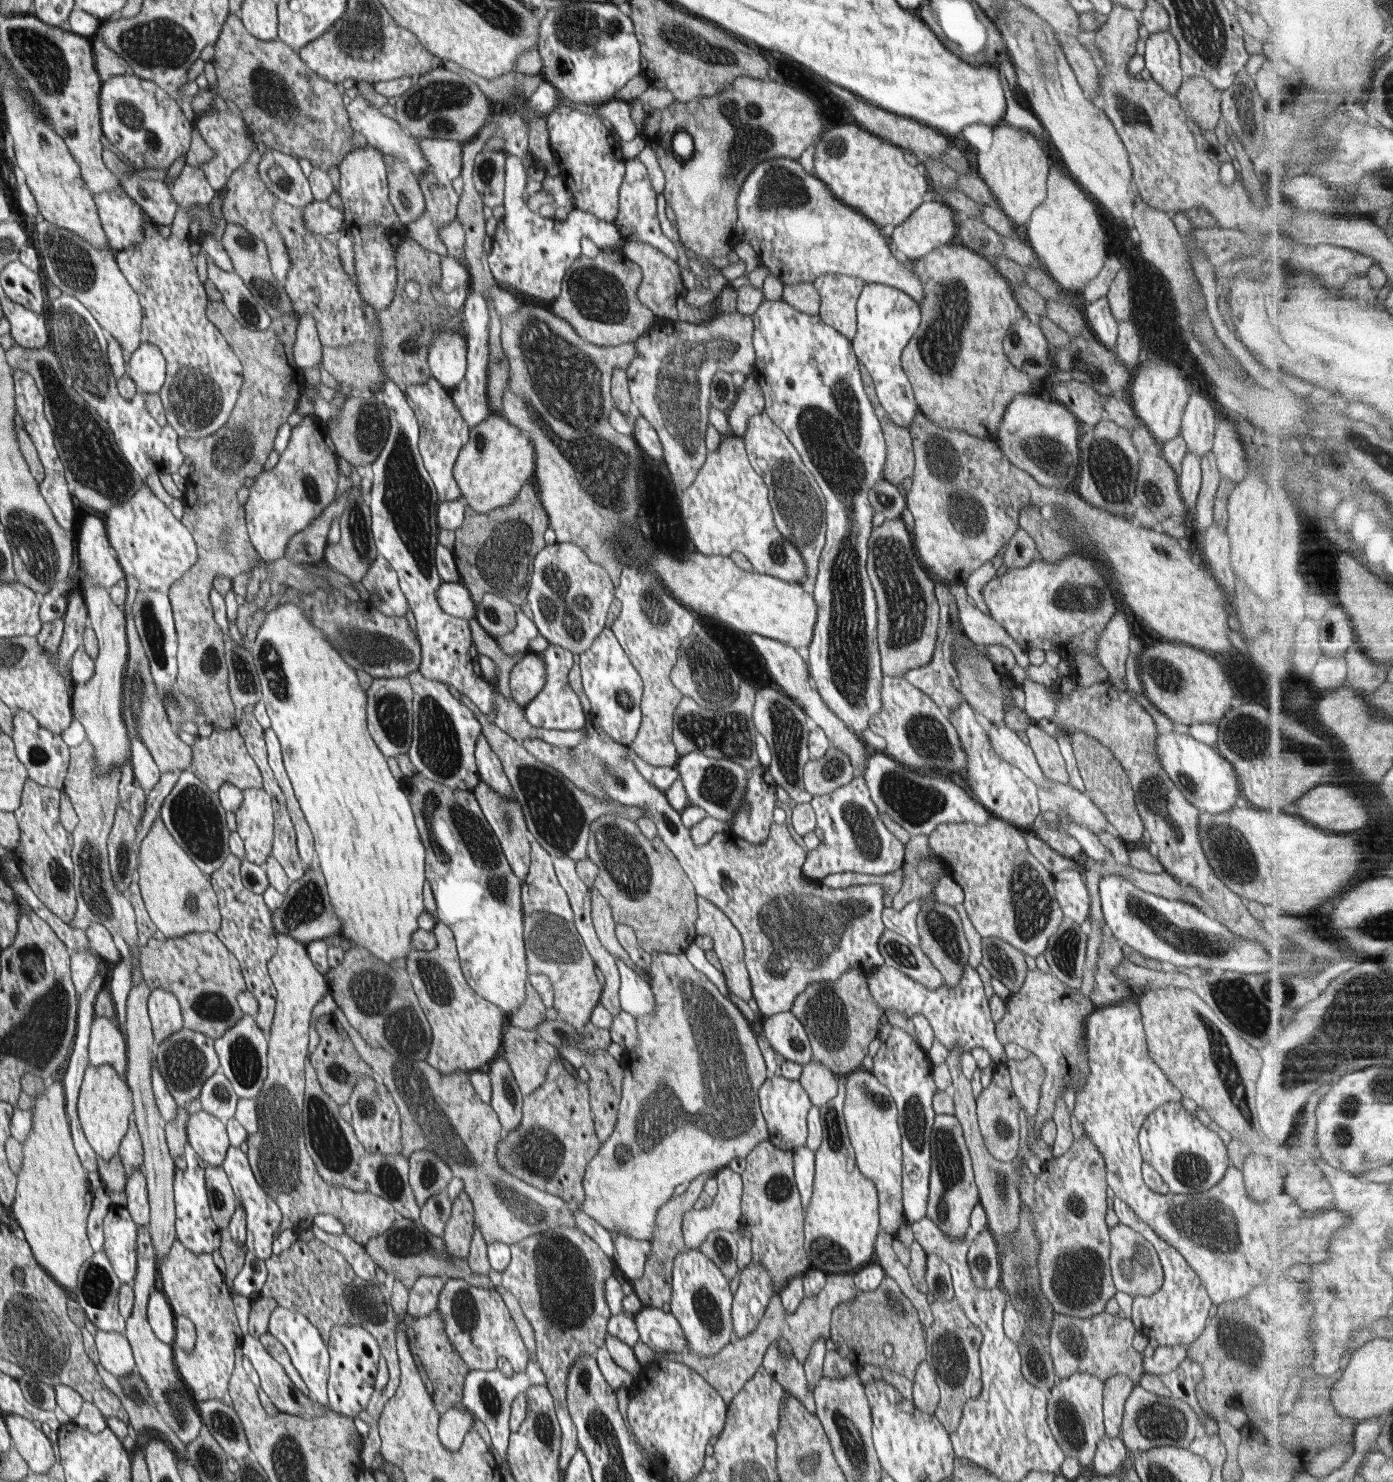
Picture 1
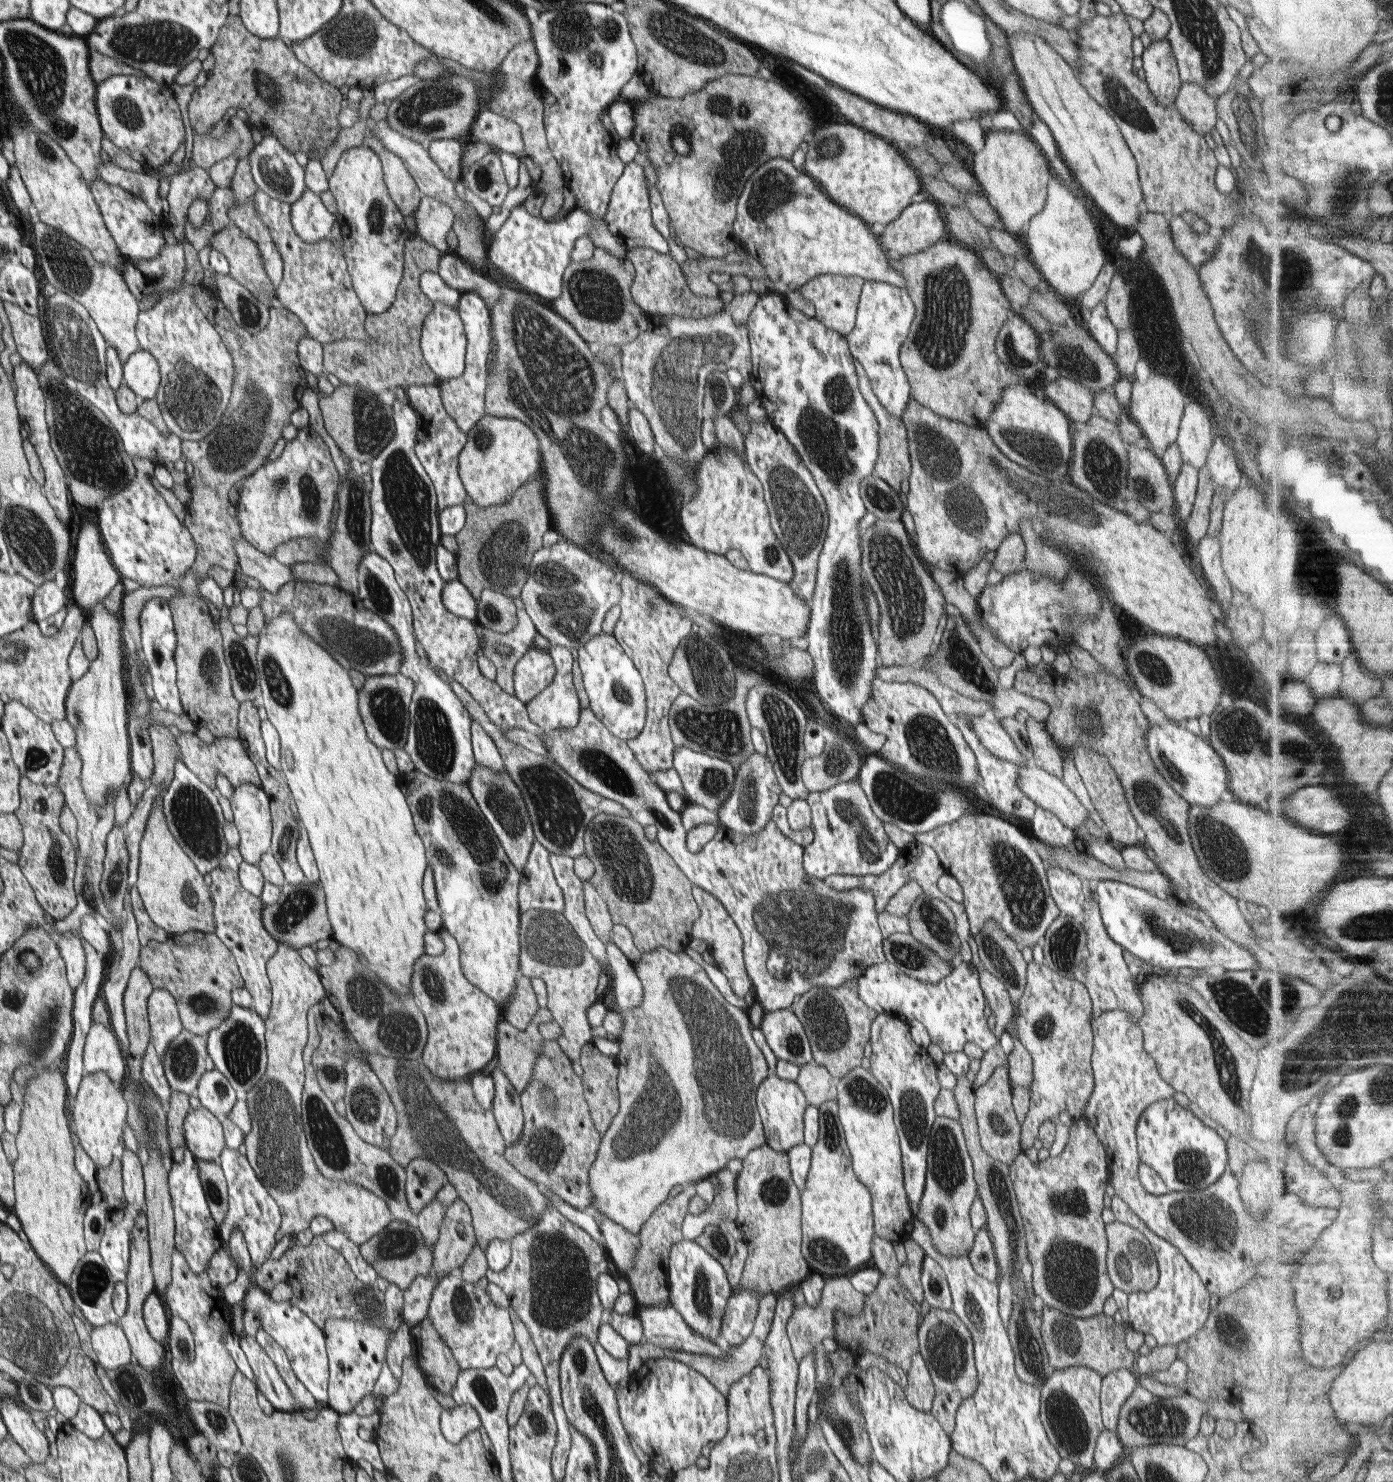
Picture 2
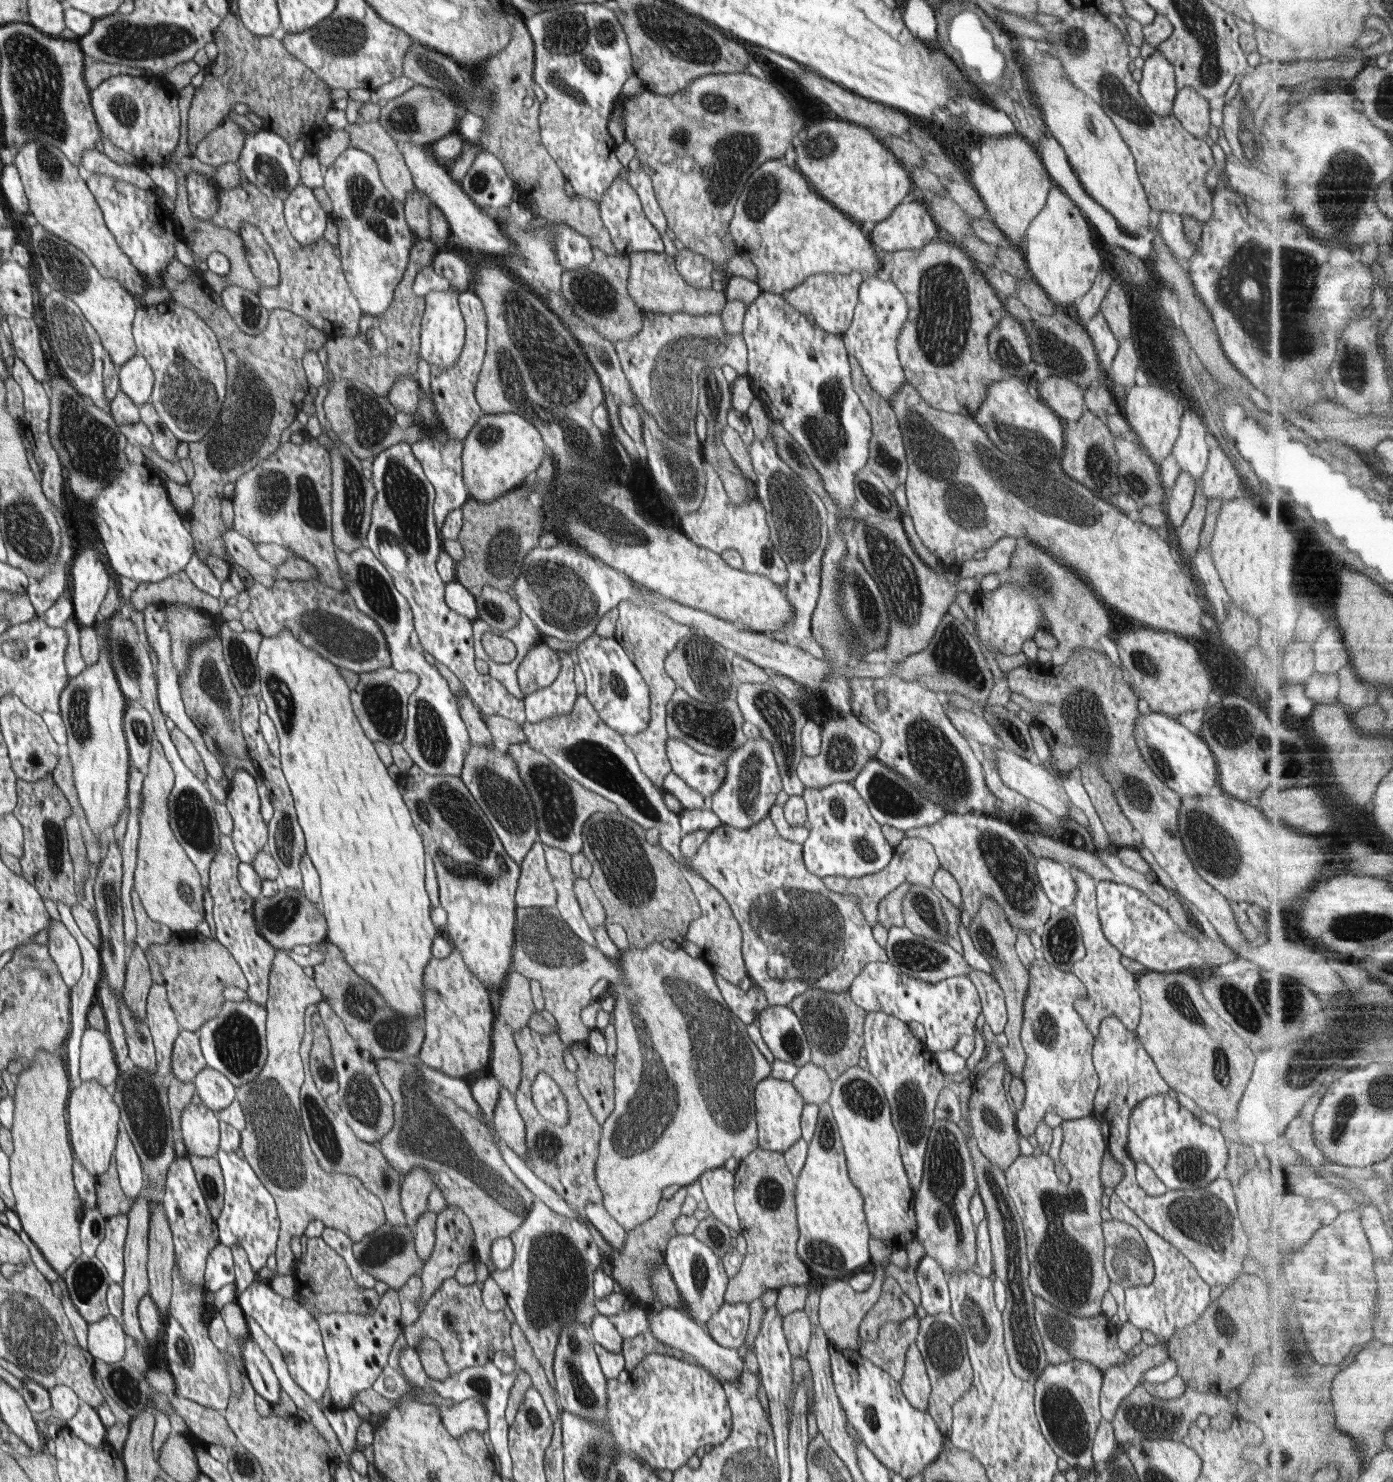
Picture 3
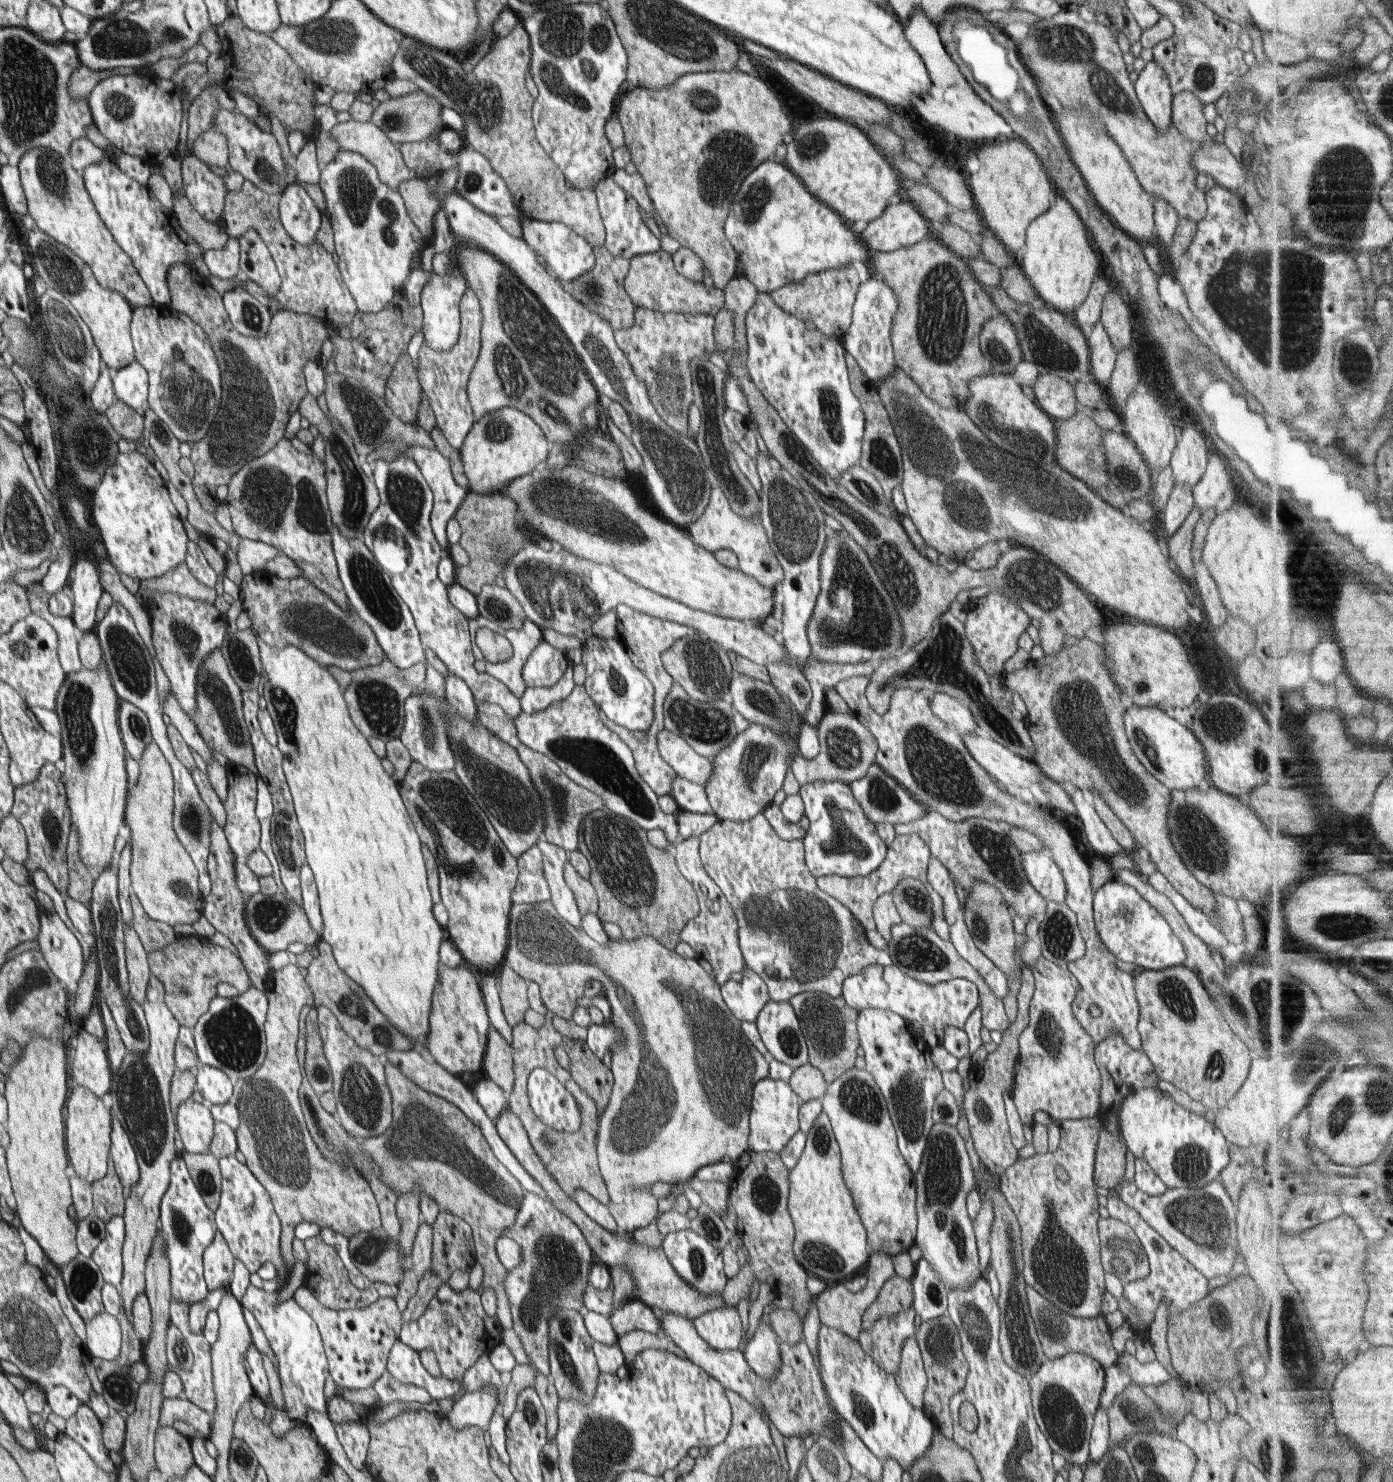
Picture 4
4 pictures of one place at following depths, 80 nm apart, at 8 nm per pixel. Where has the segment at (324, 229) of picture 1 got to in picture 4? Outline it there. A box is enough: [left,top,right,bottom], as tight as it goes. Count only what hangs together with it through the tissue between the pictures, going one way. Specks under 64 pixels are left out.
[279,182,323,244]

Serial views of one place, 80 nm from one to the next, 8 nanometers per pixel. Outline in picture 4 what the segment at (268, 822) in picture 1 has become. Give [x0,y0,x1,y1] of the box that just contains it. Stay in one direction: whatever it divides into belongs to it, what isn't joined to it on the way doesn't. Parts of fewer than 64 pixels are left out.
[223,762,260,859]

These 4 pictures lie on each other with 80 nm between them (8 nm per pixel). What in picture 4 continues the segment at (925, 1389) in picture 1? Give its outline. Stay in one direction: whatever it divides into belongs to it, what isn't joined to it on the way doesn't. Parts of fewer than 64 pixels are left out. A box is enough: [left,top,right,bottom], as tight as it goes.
[894,1337,928,1408]

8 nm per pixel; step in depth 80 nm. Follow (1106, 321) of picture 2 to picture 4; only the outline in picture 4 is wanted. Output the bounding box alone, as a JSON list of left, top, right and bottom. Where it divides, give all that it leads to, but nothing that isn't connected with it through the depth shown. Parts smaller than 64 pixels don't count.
[1086,321,1117,387]

